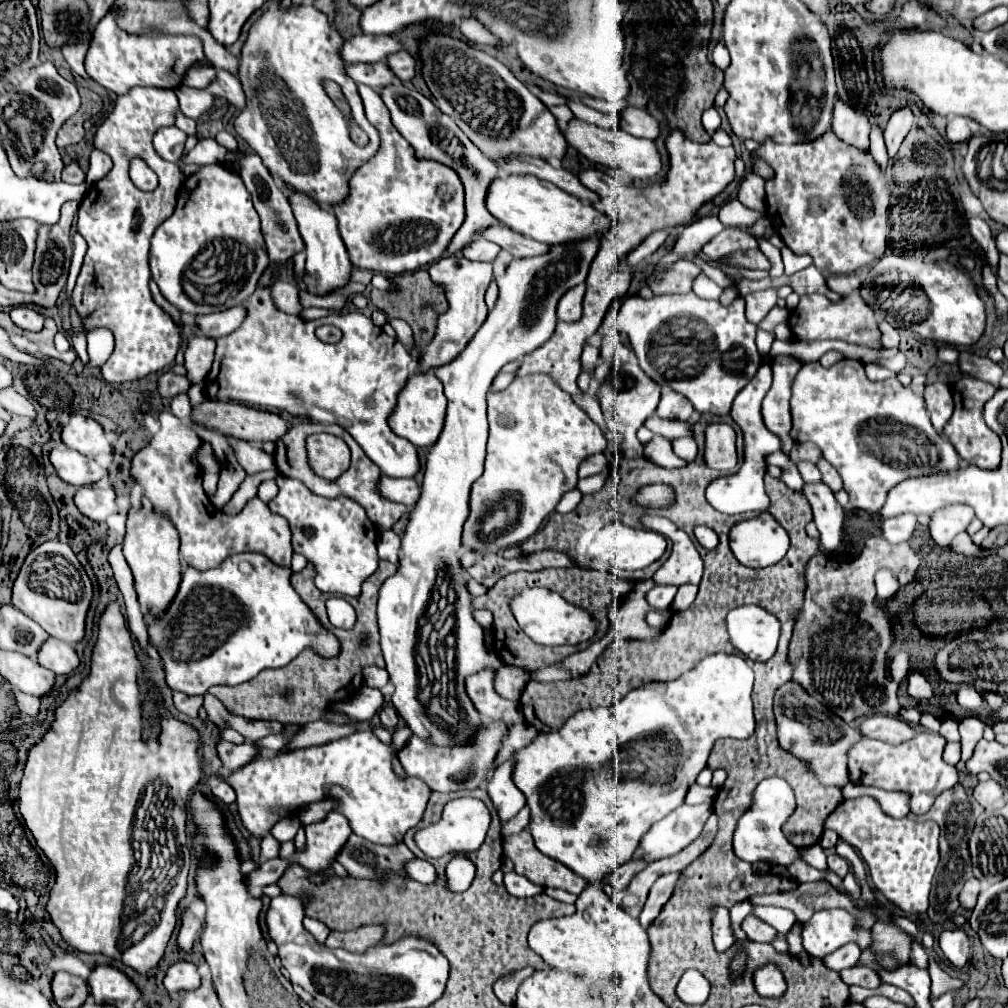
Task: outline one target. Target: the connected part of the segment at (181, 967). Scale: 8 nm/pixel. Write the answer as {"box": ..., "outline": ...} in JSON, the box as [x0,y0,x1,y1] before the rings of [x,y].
{"box":[164,960,200,994],"outline":[[[180,960],[176,964],[172,964],[166,972],[166,978],[164,978],[164,986],[170,994],[178,994],[180,990],[192,990],[192,988],[198,988],[200,986],[200,974],[198,974],[198,968],[192,964],[192,962],[186,962],[186,960]]]}

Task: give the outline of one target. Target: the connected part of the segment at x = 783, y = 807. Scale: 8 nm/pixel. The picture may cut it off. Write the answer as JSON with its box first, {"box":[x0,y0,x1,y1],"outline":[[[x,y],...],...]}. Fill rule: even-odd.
{"box":[734,778,842,888],"outline":[[[766,778],[758,784],[754,790],[754,804],[752,808],[738,820],[736,832],[734,832],[734,852],[738,858],[746,862],[770,862],[770,864],[782,864],[788,866],[790,876],[796,882],[812,882],[812,880],[828,880],[832,886],[840,888],[842,878],[834,876],[832,870],[816,870],[808,864],[804,864],[798,856],[798,848],[788,842],[788,838],[782,834],[782,824],[786,818],[794,812],[796,798],[790,788],[790,784],[784,778]]]}

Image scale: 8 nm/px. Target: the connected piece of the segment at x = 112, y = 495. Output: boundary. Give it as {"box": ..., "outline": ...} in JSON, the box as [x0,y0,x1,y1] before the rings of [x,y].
{"box":[76,488,118,522],"outline":[[[80,488],[76,492],[76,506],[80,508],[80,512],[84,516],[88,516],[90,520],[96,520],[96,522],[102,522],[106,520],[110,514],[116,514],[118,512],[118,506],[116,506],[116,492],[112,488]]]}

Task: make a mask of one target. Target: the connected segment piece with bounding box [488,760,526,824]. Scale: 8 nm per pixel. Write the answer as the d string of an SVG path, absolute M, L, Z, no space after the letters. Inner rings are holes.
M506 760L494 770L492 782L488 784L488 796L498 812L500 824L506 824L510 818L514 818L526 804L524 794L516 788L512 780L512 760Z

